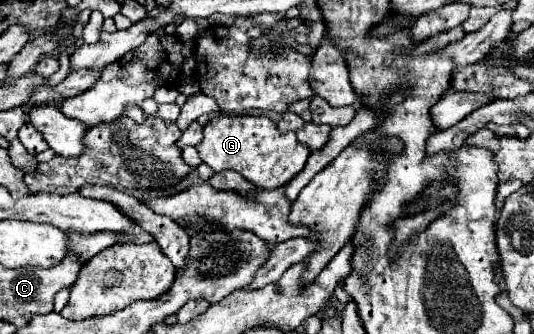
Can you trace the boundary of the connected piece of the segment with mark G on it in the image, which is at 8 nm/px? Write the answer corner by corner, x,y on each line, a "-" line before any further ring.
218,116
204,126
204,140
196,144
202,162
214,172
236,170
260,190
288,184
306,164
310,148
300,144
294,132
282,134
266,116

